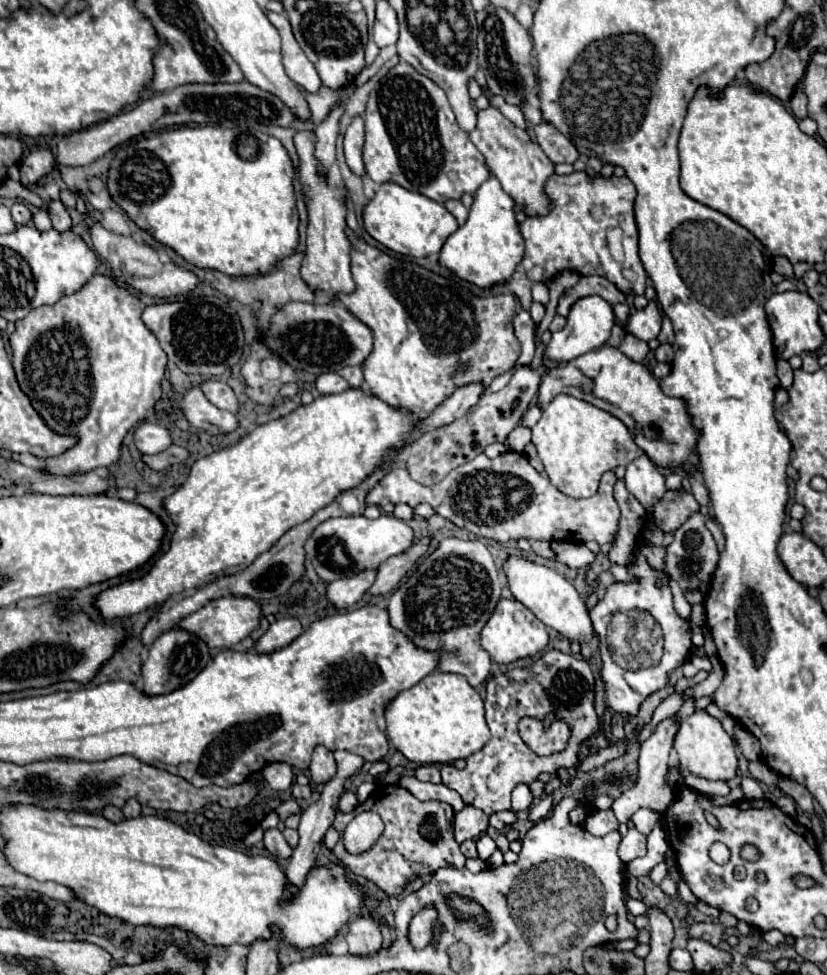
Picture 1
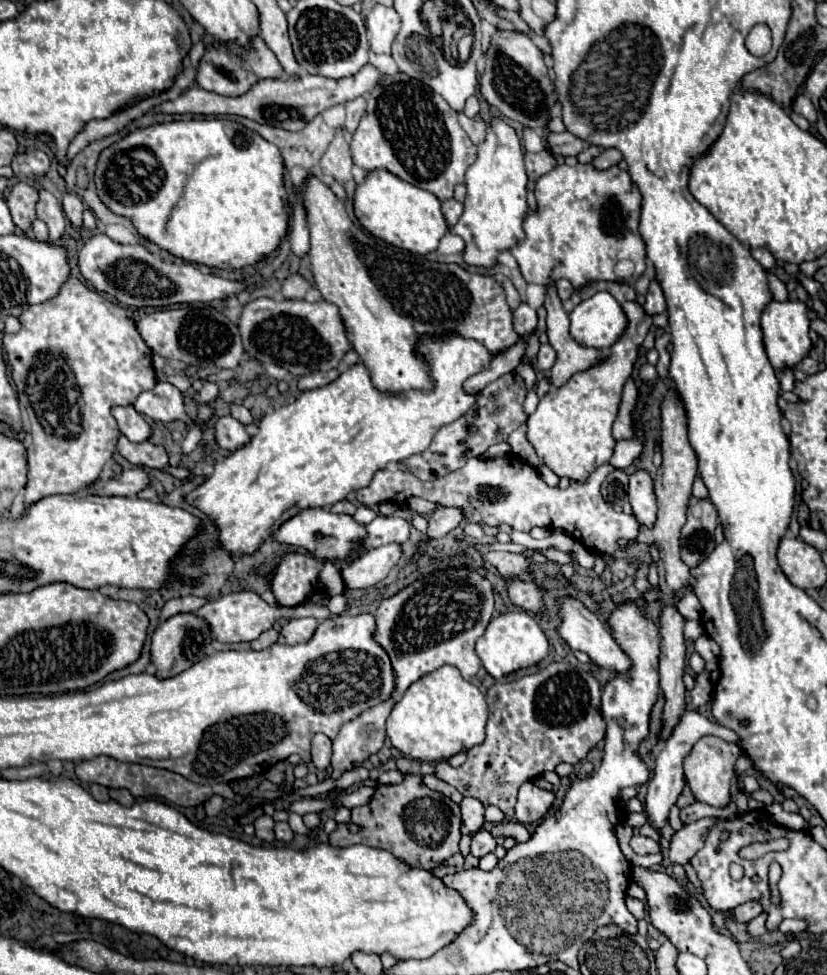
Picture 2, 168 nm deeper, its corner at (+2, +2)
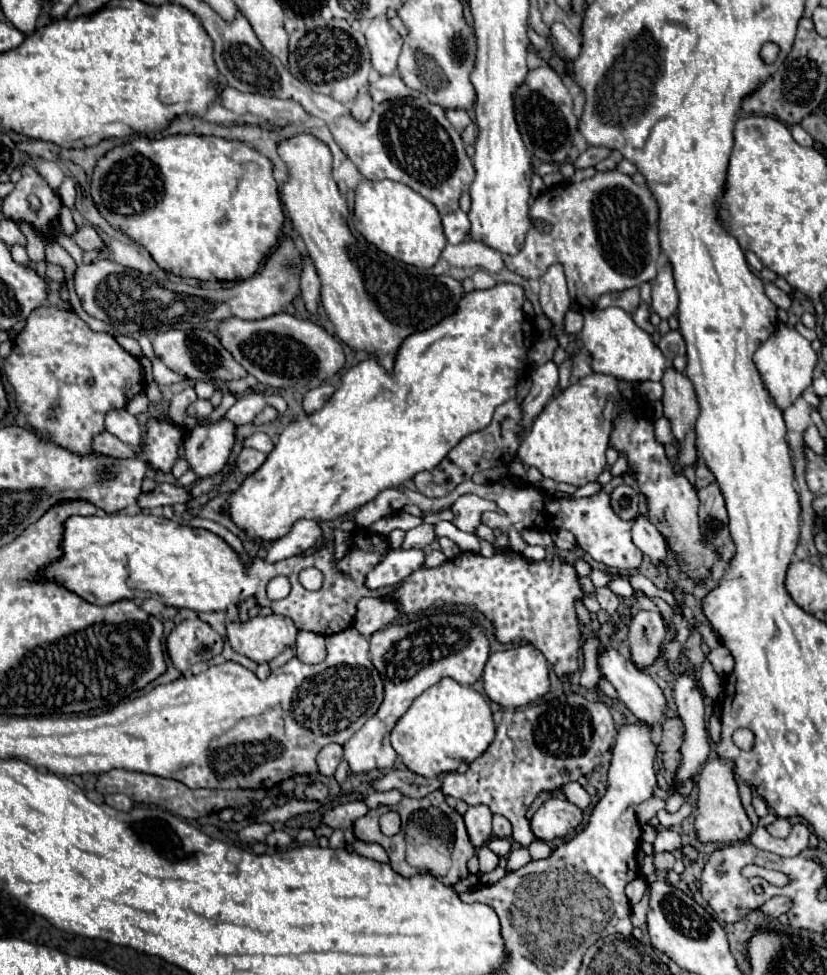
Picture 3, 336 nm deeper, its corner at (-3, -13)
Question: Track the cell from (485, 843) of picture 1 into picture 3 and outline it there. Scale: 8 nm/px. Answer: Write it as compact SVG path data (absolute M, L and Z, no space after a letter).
M483 845L483 847L477 849L477 857L479 857L479 869L481 869L481 873L493 871L497 867L497 863L499 863L499 857L487 845Z

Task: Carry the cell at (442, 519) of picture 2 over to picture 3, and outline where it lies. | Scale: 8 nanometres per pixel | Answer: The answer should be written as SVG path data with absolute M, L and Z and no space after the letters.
M463 495L463 499L457 499L451 507L453 511L453 525L459 531L475 533L479 527L481 513L485 511L497 511L497 505L489 499L483 499L479 495Z

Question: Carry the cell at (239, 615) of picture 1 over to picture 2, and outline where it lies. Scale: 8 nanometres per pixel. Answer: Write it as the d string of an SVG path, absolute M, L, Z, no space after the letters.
M230 592L226 596L220 596L220 598L204 604L196 614L210 624L212 634L216 636L216 640L232 644L232 642L252 642L252 640L256 640L262 632L270 630L274 626L274 622L278 622L282 618L292 620L292 618L302 618L302 616L314 616L318 622L322 622L330 616L330 610L326 606L320 606L320 604L300 604L300 606L294 606L294 608L270 606L254 592Z

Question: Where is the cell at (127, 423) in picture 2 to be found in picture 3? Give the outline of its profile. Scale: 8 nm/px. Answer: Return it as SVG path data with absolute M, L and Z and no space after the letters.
M127 409L109 411L107 419L105 419L105 427L109 433L119 437L127 445L131 445L131 447L141 445L141 427L139 427L137 419Z

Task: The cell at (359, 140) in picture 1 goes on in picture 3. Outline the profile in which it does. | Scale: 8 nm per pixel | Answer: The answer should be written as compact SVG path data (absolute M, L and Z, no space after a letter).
M361 91L361 93L357 95L353 107L351 107L351 115L353 115L357 121L365 123L365 121L371 117L371 111L373 111L373 101L371 101L371 97L367 95L367 91Z

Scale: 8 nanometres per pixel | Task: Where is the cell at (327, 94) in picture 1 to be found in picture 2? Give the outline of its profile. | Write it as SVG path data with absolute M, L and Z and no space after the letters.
M366 64L358 74L342 78L342 80L330 80L324 76L298 76L296 80L292 78L278 78L278 80L260 80L258 84L252 86L250 92L236 96L236 98L226 98L208 90L202 90L198 86L186 90L182 96L178 96L176 100L168 100L162 102L160 106L154 108L154 112L164 112L164 114L214 114L214 116L224 116L224 114L236 114L236 116L246 116L258 124L270 124L276 128L284 128L284 130L302 130L314 116L318 116L322 110L334 106L334 104L342 104L346 100L354 100L358 96L364 96L366 92L370 92L376 82L384 78L384 74L374 68L372 64Z

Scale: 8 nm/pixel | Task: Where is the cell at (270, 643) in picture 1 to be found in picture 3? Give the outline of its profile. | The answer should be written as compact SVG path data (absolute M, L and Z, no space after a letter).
M299 631L295 655L303 663L321 663L325 659L325 637L311 631Z

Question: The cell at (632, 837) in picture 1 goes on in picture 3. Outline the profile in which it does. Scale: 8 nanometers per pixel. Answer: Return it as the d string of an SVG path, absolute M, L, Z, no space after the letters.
M655 853L653 855L653 863L657 871L669 871L675 863L675 857L671 853Z

